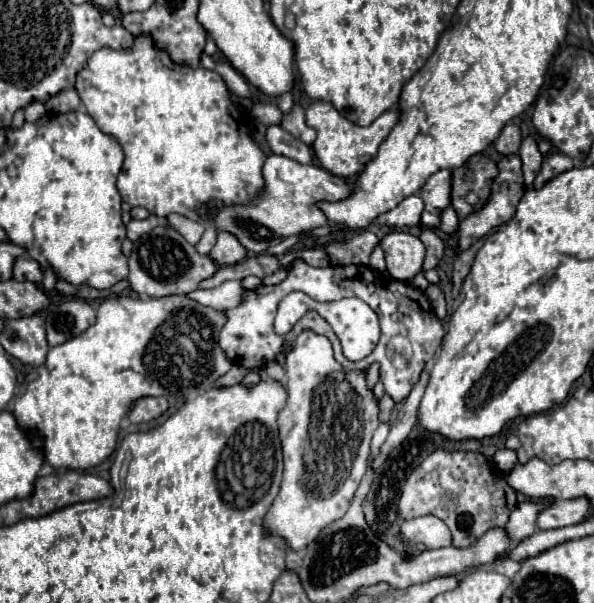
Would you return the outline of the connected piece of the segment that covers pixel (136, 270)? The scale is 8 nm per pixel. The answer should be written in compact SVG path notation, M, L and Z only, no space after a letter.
M156 227L148 235L142 235L134 241L132 253L128 257L130 265L130 287L140 295L166 297L166 295L186 295L198 289L198 283L206 277L212 277L216 263L208 255L196 253L196 249L174 229L174 227Z

